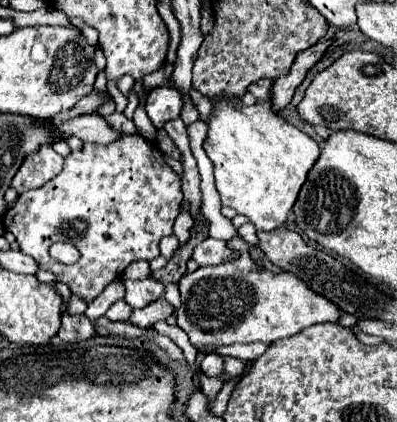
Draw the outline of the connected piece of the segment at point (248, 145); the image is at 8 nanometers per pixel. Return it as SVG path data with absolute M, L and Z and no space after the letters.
M216 99L212 101L212 113L206 125L208 133L204 139L204 151L214 165L214 179L222 205L236 209L240 215L246 215L258 231L272 231L282 227L288 211L296 203L296 195L304 185L308 171L320 155L320 145L312 137L284 121L278 113L274 113L266 101L258 101L254 105L238 105L236 101L230 103L228 99Z

